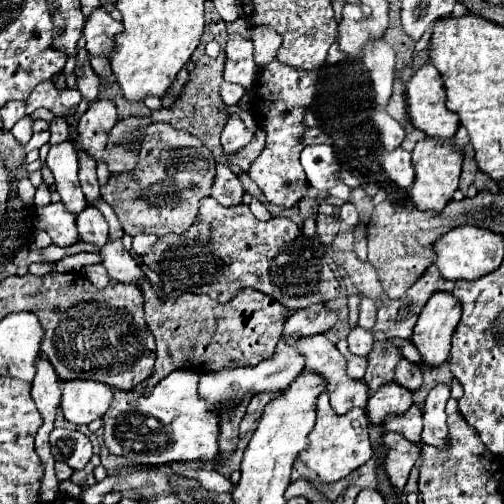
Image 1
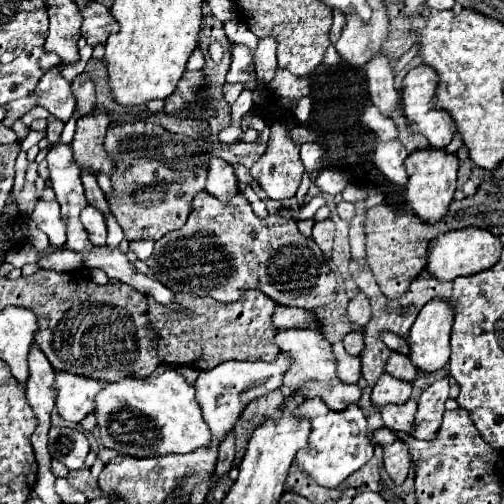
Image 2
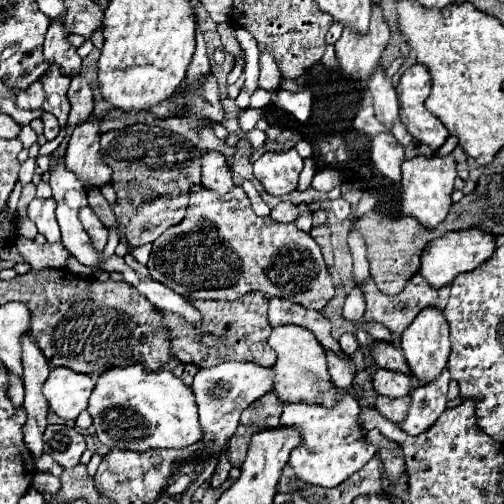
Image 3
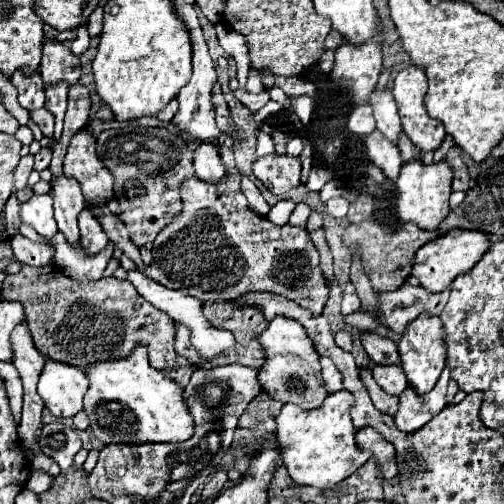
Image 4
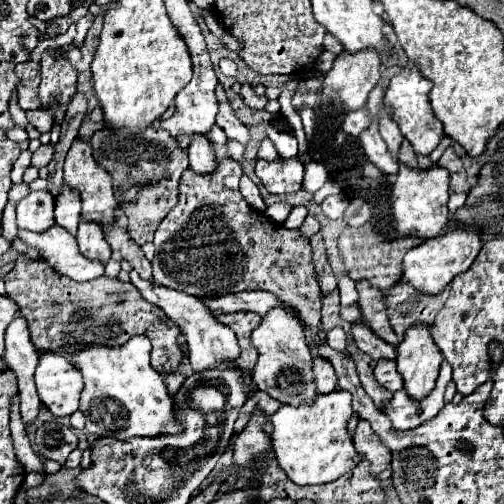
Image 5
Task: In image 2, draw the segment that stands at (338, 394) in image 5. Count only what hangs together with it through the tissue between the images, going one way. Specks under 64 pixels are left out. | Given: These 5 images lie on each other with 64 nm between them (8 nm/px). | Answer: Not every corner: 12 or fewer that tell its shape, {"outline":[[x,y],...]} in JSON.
{"outline":[[320,398],[308,418],[308,448],[294,462],[336,488],[374,456],[358,404],[336,412]]}

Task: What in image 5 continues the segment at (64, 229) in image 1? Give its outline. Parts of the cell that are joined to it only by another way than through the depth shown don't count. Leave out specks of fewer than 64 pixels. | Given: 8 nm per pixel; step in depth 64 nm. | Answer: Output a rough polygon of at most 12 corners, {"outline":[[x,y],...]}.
{"outline":[[30,192],[16,206],[18,228],[44,232],[54,224],[54,198]]}

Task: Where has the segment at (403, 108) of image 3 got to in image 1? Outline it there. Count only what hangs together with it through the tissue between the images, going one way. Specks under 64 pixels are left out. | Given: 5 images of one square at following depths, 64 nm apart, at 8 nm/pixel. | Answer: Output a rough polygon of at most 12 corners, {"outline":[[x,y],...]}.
{"outline":[[432,64],[406,82],[412,126],[450,140],[458,116],[444,106],[442,76]]}

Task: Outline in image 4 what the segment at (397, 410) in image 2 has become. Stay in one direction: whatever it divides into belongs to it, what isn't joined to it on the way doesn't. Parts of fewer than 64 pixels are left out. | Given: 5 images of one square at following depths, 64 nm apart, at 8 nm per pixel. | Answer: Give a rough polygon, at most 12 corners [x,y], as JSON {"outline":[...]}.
{"outline":[[370,368],[360,378],[380,412],[396,414],[398,396],[386,394]]}

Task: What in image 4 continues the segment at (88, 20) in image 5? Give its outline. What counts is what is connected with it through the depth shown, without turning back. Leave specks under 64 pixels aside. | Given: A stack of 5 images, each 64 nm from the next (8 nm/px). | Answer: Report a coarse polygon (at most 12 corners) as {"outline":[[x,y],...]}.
{"outline":[[88,26],[76,30],[70,44],[74,54],[82,54],[90,44]]}

